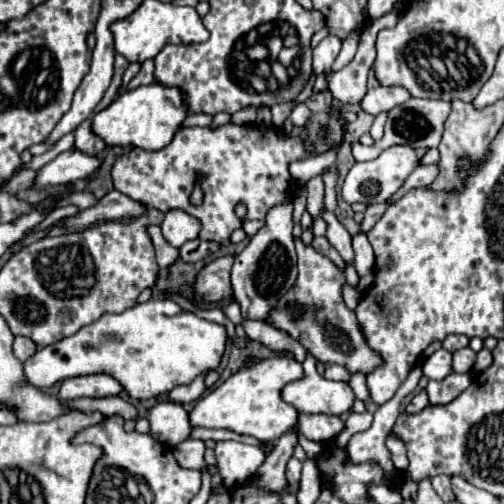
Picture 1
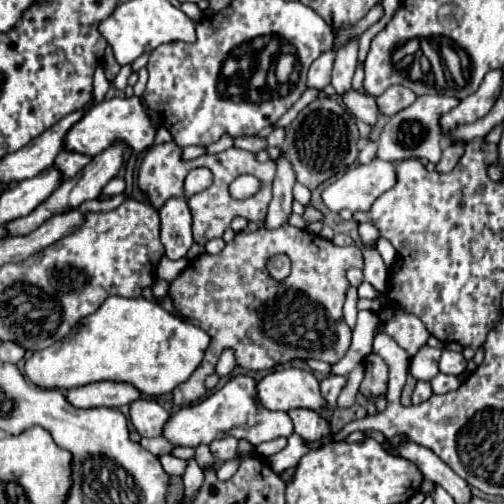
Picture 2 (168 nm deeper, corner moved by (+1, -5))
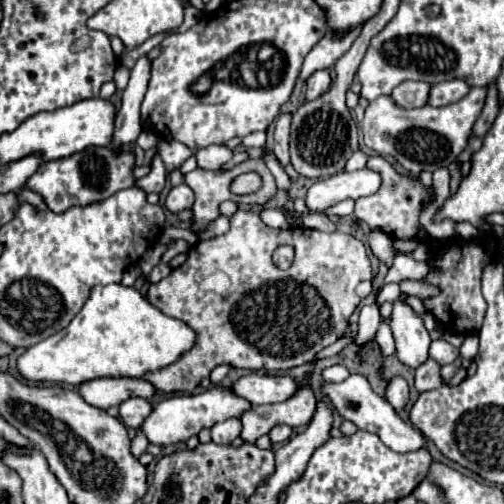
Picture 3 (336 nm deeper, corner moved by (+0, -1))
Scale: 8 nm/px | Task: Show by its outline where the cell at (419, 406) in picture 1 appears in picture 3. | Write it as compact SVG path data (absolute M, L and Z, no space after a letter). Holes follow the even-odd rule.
M427 360L425 364L421 364L415 372L415 388L417 392L427 392L427 390L435 390L443 384L441 374L439 374L439 364L435 360Z

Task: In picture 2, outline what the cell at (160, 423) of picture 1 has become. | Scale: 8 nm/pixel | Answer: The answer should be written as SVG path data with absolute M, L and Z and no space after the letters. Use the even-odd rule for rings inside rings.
M140 398L130 404L130 422L140 436L160 436L168 416L170 412L166 412L160 404L156 404L156 400L150 398Z

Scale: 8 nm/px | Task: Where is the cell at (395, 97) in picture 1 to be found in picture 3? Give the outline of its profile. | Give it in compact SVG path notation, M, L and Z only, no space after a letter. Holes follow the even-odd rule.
M407 80L407 82L401 82L397 88L393 88L391 98L401 108L421 108L421 106L425 106L429 88L431 88L431 84Z

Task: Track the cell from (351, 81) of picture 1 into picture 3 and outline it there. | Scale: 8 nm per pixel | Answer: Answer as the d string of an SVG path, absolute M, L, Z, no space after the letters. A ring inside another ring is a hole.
M473 86L467 92L467 96L463 96L455 104L441 108L423 106L423 108L405 110L397 106L389 96L379 96L377 100L369 102L365 108L365 116L361 122L365 144L377 154L391 156L411 174L421 174L423 170L433 172L437 168L447 168L467 146L471 126L481 114L485 106L485 98L487 98L487 88Z

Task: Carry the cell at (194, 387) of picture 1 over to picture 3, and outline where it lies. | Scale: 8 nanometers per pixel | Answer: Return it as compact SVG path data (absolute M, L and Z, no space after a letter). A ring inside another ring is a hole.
M237 210L231 216L231 230L227 234L211 240L201 240L199 244L191 246L187 260L179 268L171 270L171 274L161 282L149 286L149 302L167 316L191 326L197 332L197 344L181 360L157 372L149 372L143 378L161 392L193 392L201 384L201 380L223 362L249 370L289 370L293 366L311 362L317 352L345 334L349 318L359 304L355 286L361 280L371 280L371 276L371 262L367 258L365 246L351 234L327 234L309 228L271 228L263 224L257 214ZM283 244L295 248L293 264L287 270L279 270L271 258L273 250ZM215 272L225 274L225 278L229 280L225 284L225 292L203 290L201 284Z

